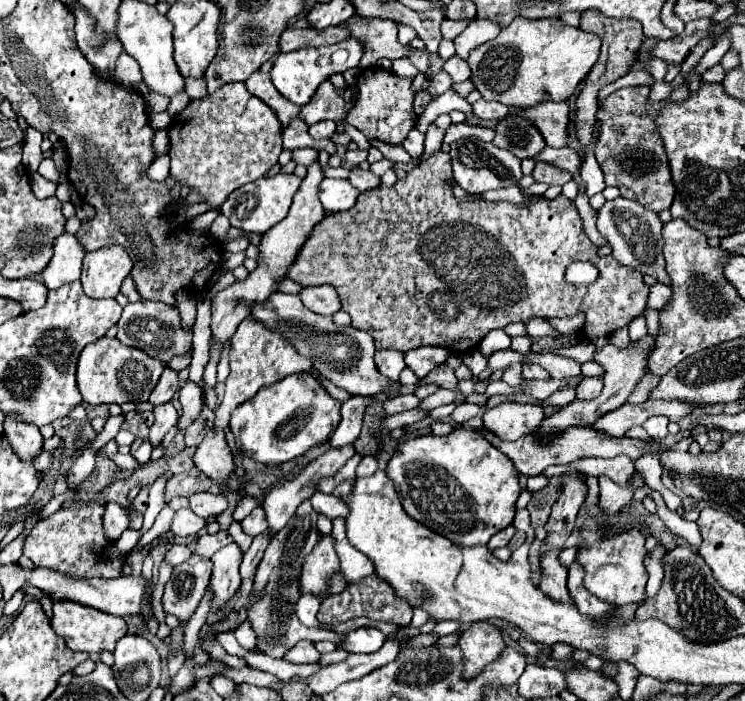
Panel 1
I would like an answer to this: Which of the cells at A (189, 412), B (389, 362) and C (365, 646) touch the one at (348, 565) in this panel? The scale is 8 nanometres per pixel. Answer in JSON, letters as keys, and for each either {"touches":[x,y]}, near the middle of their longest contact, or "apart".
{"A":"apart","B":"apart","C":"apart"}

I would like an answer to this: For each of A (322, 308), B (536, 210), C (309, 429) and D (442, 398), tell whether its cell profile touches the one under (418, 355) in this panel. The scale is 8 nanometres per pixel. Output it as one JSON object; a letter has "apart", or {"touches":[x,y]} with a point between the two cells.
{"A":"apart","B":{"touches":[430,345]},"C":"apart","D":"apart"}

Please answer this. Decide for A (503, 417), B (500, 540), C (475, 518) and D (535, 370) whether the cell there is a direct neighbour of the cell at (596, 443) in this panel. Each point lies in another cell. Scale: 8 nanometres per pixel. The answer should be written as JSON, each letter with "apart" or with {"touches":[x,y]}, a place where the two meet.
{"A":{"touches":[503,440]},"B":"apart","C":{"touches":[500,452]},"D":"apart"}

